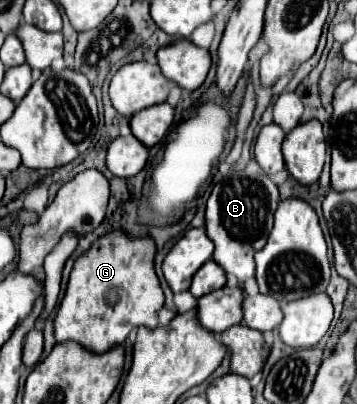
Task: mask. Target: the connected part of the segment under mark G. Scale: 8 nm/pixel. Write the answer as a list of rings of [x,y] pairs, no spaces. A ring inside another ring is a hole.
[[[120,230],[100,236],[74,260],[68,288],[54,320],[56,340],[78,340],[86,350],[102,354],[122,344],[134,326],[156,328],[164,294],[154,272],[154,252],[152,238],[134,240]]]

